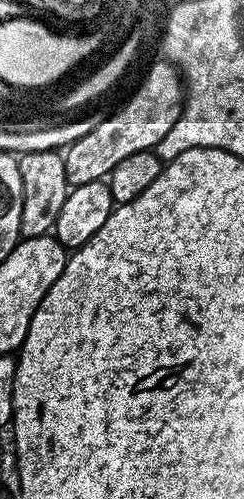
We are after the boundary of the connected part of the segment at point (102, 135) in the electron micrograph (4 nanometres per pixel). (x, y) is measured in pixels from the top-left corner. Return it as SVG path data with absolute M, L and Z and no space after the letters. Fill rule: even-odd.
M158 59L146 71L141 86L133 93L133 98L118 113L111 114L106 121L98 120L93 130L88 131L78 141L71 142L64 150L65 170L70 186L105 181L109 173L115 171L118 163L135 155L135 151L156 150L167 131L175 127L184 103L183 78L177 66Z

